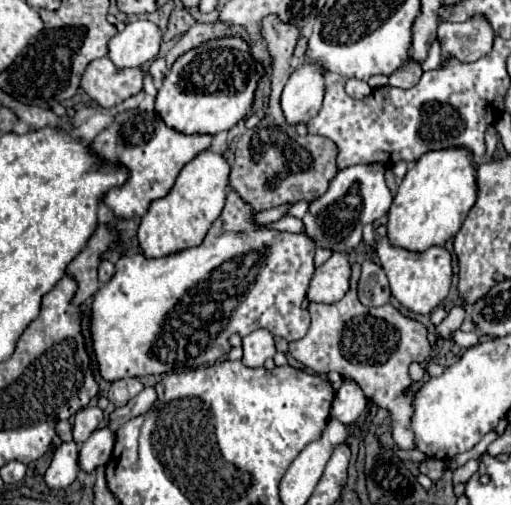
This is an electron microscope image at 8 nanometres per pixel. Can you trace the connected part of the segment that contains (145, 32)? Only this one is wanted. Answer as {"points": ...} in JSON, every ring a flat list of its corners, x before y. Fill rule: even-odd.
{"points":[[138,19,126,25,122,33,110,39,108,57,116,67,140,67,156,59,162,45,162,29,146,19]]}

